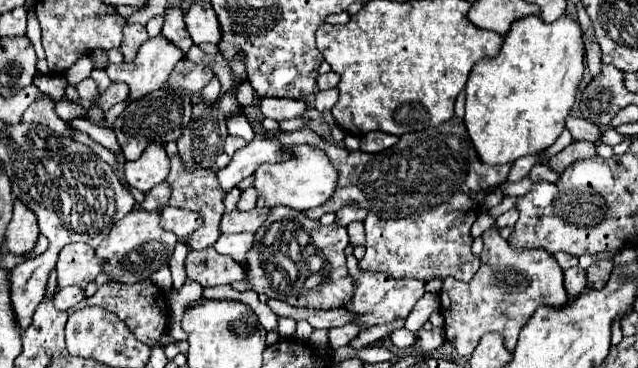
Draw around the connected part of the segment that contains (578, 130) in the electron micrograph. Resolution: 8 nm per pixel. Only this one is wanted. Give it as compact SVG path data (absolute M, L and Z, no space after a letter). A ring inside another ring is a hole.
M569 116L567 118L567 128L569 128L569 132L573 134L575 140L591 140L591 142L597 142L599 140L599 134L601 134L601 130L593 122L587 122L587 120L575 118L575 116Z

